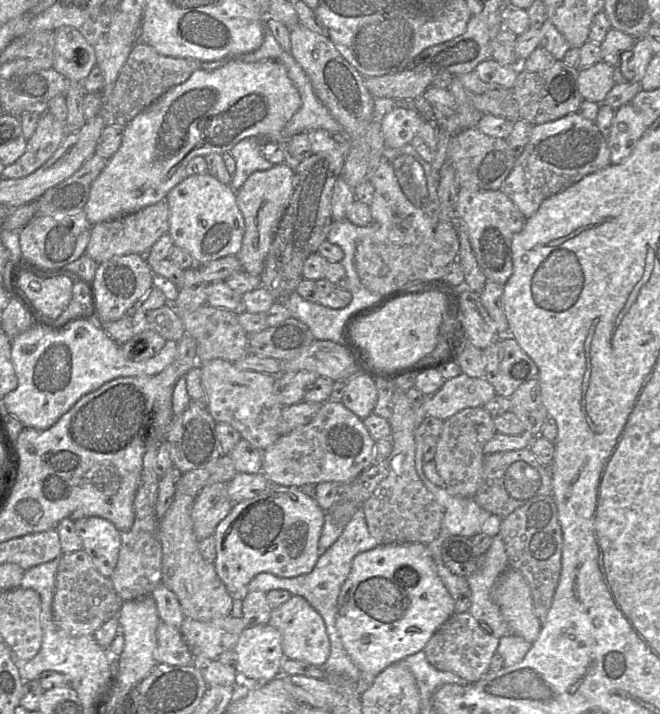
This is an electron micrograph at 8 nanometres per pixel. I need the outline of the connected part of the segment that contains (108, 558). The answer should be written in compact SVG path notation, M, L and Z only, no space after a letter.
M96 516L75 520L74 526L98 572L110 577L118 561L121 532L109 520Z

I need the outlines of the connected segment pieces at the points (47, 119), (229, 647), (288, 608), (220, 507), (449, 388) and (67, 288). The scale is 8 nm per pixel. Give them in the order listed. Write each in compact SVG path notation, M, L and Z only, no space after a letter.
M44 112L35 132L27 140L24 153L4 167L2 178L22 178L31 174L55 153L65 136L65 123L56 119L50 112Z
M229 615L210 621L184 618L180 631L194 657L203 656L234 666L237 642L246 627L242 617Z
M292 595L285 603L272 609L269 622L281 635L282 649L285 658L304 661L323 666L327 661L331 645L326 625L321 615L298 595Z
M219 482L205 487L196 496L191 514L197 540L214 534L217 525L230 513L233 506L227 483Z
M461 373L445 380L432 396L426 396L425 415L445 421L466 408L484 407L495 395L494 387L485 377L473 378Z
M23 272L19 277L19 286L40 313L56 317L71 301L73 282L66 276L42 279Z

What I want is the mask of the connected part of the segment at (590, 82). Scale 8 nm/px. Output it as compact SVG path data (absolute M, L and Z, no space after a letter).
M600 61L578 70L578 89L584 100L602 104L615 85L614 67Z

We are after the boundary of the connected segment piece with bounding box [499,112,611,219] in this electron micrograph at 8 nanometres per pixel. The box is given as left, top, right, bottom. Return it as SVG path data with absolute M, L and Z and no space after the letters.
M575 113L541 125L533 125L530 139L515 165L500 187L527 219L542 202L580 181L588 174L611 164L606 138L595 121Z

